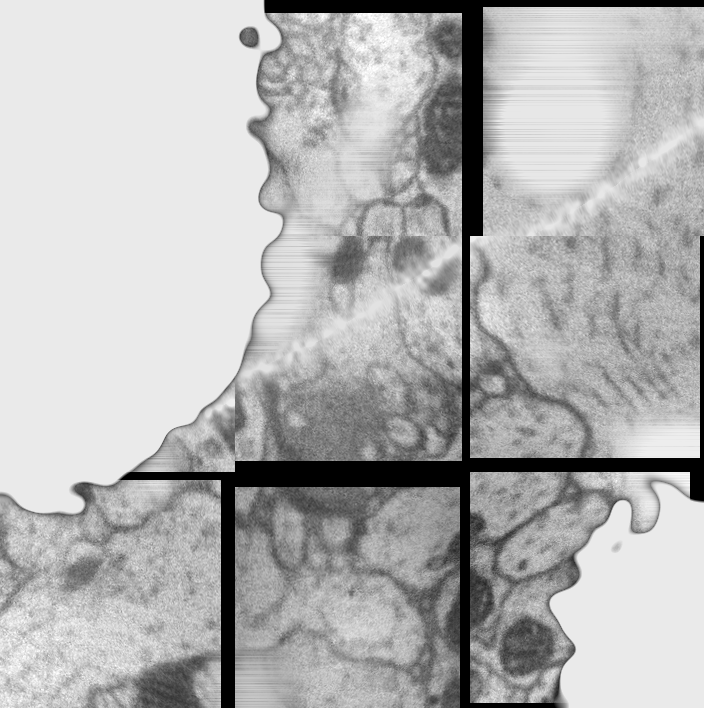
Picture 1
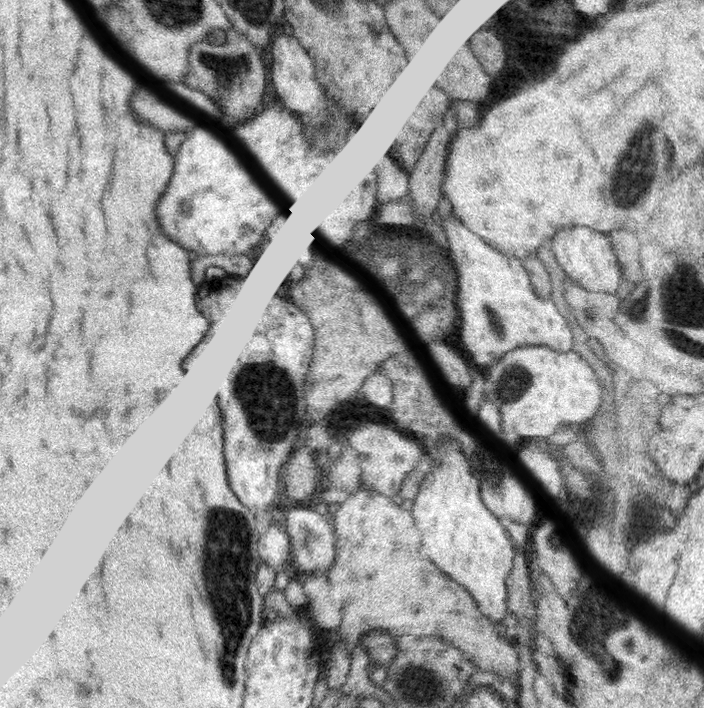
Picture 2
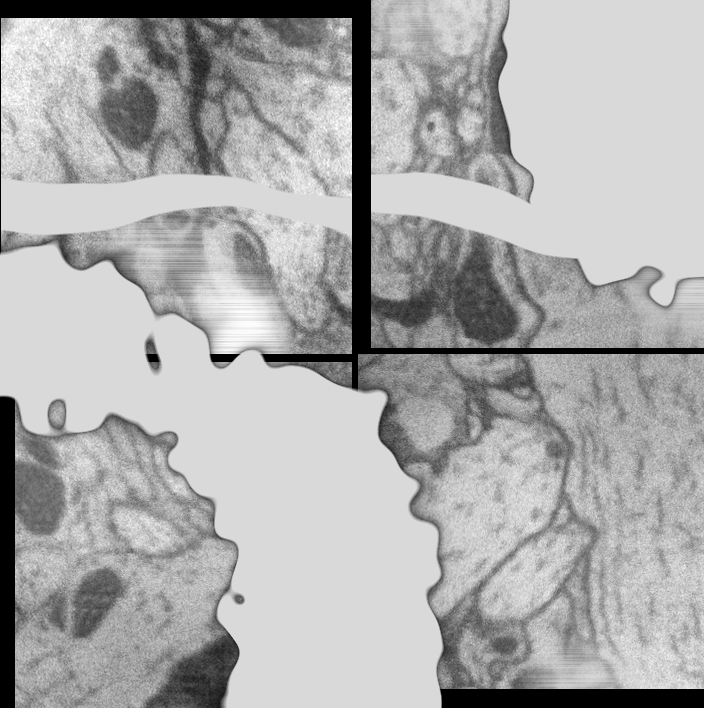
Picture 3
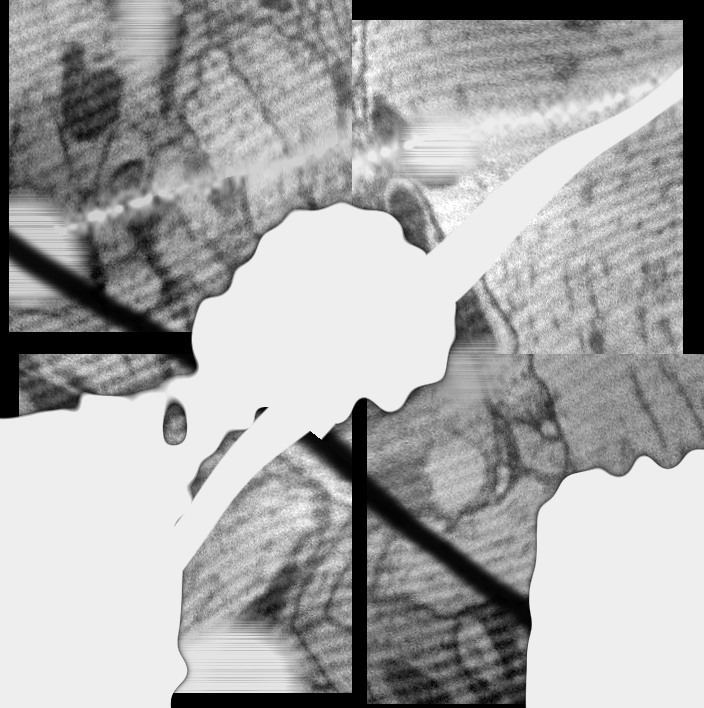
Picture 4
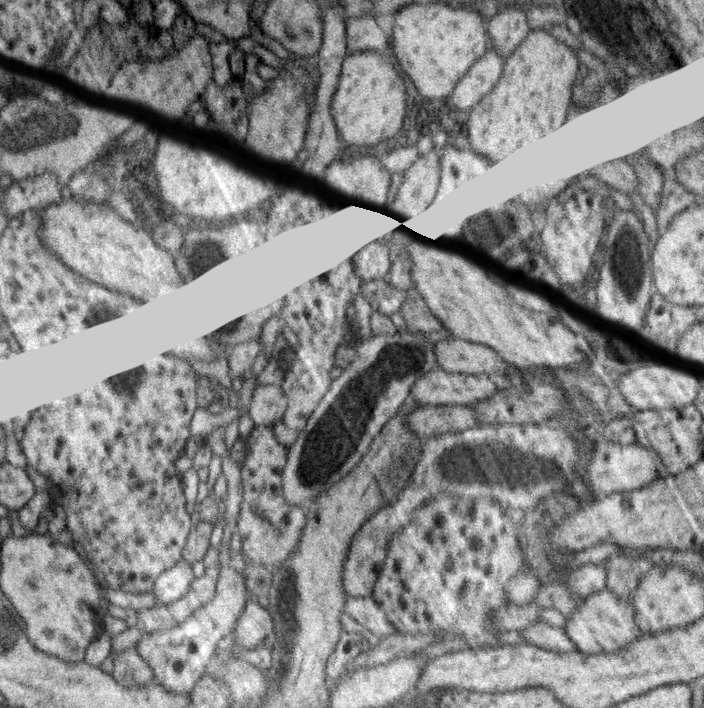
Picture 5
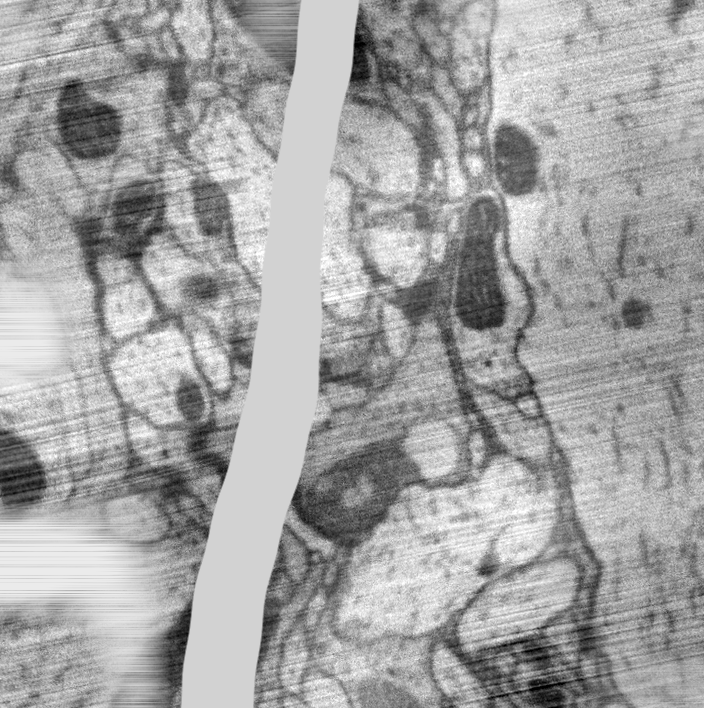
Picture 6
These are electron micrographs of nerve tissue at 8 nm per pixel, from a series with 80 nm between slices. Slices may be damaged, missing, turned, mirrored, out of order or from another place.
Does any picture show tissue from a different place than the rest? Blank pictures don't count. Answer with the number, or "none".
5

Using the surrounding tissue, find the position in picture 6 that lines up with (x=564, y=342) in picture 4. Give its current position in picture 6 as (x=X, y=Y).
(x=592, y=309)

